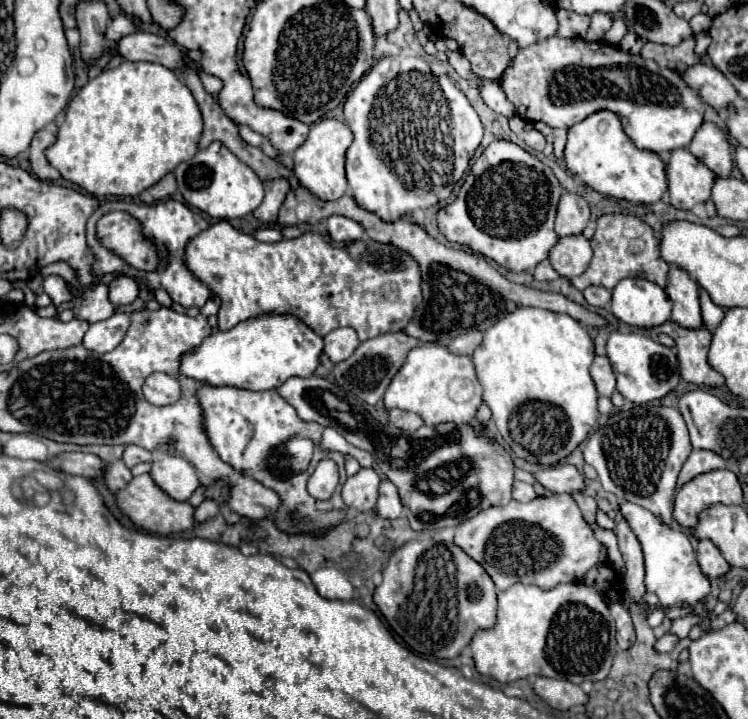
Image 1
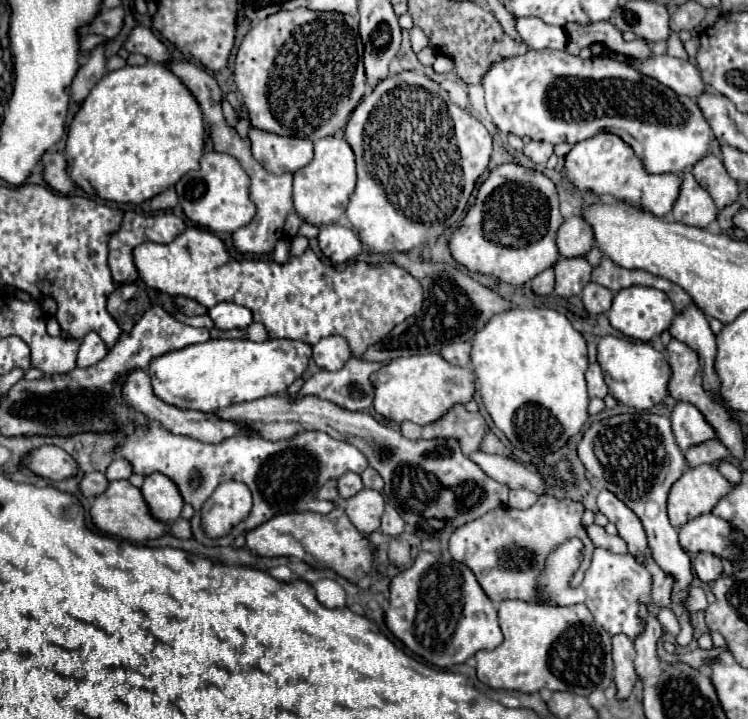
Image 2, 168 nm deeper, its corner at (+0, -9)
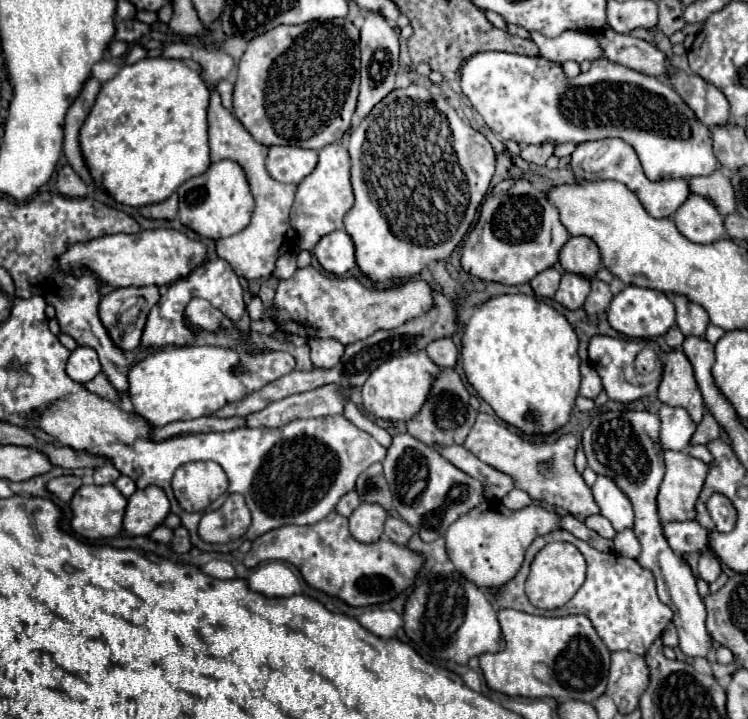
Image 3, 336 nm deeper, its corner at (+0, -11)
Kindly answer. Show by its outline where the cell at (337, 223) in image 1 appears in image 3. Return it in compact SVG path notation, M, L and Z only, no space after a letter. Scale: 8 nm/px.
M344 229L324 235L314 247L314 255L320 265L334 275L344 275L356 265L356 247Z

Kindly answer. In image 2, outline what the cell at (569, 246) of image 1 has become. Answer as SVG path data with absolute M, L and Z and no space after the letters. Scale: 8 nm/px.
M560 257L554 265L556 271L556 295L560 297L572 297L580 295L584 285L590 281L592 265L584 257L564 259Z

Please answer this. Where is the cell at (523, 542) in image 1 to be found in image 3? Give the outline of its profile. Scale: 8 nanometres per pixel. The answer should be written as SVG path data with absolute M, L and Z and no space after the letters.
M484 501L448 527L446 551L454 567L466 579L496 597L504 589L504 585L512 581L520 571L524 563L524 553L530 543L540 535L558 531L560 519L562 517L558 513L548 511L540 505L528 505L520 511L512 511L506 509L500 501Z

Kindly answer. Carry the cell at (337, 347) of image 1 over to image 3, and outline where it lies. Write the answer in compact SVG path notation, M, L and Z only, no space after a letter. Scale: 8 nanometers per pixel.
M310 339L310 357L314 367L318 369L328 369L340 363L344 355L344 345L336 339Z

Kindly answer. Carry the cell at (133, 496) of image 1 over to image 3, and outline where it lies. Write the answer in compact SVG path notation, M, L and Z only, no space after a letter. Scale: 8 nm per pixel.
M82 485L74 499L70 501L72 507L72 529L86 537L86 539L108 539L118 537L124 533L122 521L126 511L128 499L118 491L116 485Z

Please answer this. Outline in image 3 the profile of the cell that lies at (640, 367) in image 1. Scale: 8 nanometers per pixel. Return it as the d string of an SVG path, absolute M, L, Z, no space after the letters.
M596 335L596 337L590 339L590 347L588 347L590 363L598 371L598 375L602 377L604 391L608 393L610 399L620 401L620 403L630 403L630 401L636 401L636 399L642 399L642 397L650 395L650 393L654 393L658 389L660 373L642 375L634 367L636 355L644 347L654 347L654 343L644 341L644 339L614 339L614 337L606 337L606 335Z

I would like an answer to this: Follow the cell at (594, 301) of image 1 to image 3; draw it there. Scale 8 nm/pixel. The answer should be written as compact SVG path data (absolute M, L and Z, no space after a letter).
M592 279L592 291L584 303L584 311L588 315L598 315L602 311L608 309L612 301L612 291L610 287L604 283L604 281L598 281L598 279Z

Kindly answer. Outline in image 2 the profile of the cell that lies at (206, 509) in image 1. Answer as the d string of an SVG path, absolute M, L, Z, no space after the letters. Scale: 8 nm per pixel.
M176 519L172 525L170 525L170 533L178 539L190 539L192 533L190 533L190 523L186 519Z

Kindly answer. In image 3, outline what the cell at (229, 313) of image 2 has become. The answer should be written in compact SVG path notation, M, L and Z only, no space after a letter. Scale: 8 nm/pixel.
M254 297L254 299L246 305L246 313L250 315L250 319L252 319L252 321L258 321L258 319L270 317L270 313L264 313L264 307L262 307L260 297Z

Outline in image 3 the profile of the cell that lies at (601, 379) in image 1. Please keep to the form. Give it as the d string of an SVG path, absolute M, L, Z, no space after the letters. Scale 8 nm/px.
M590 363L580 365L580 375L582 375L582 385L580 385L580 395L588 399L596 399L602 391L602 379L596 373L596 369Z

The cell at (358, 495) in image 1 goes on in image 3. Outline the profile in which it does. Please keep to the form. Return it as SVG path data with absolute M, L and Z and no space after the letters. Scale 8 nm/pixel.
M362 503L350 515L350 533L362 543L378 541L382 535L386 511L378 503Z

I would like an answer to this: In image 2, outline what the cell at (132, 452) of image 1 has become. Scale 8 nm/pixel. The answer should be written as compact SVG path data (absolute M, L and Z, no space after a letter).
M122 457L114 459L108 469L106 469L106 479L108 481L116 481L116 479L128 479L132 475L132 467L128 465L128 461L124 461Z

